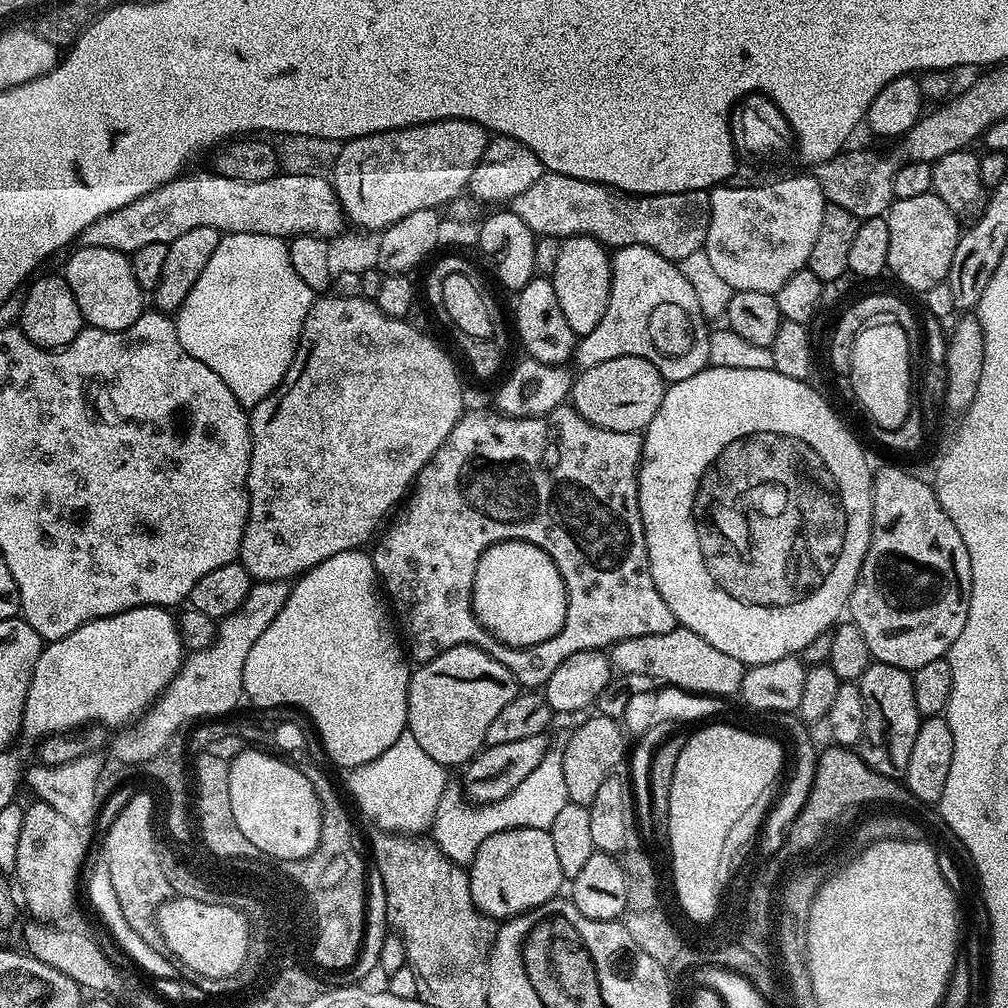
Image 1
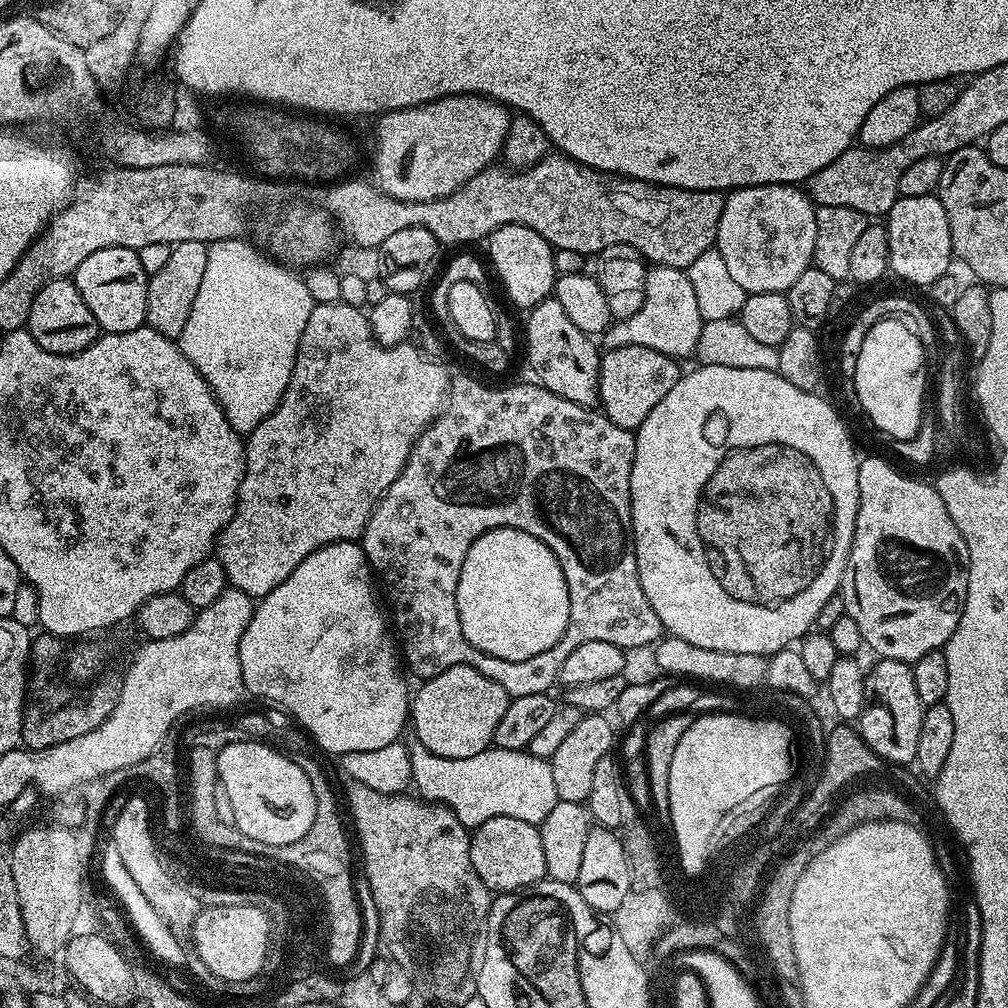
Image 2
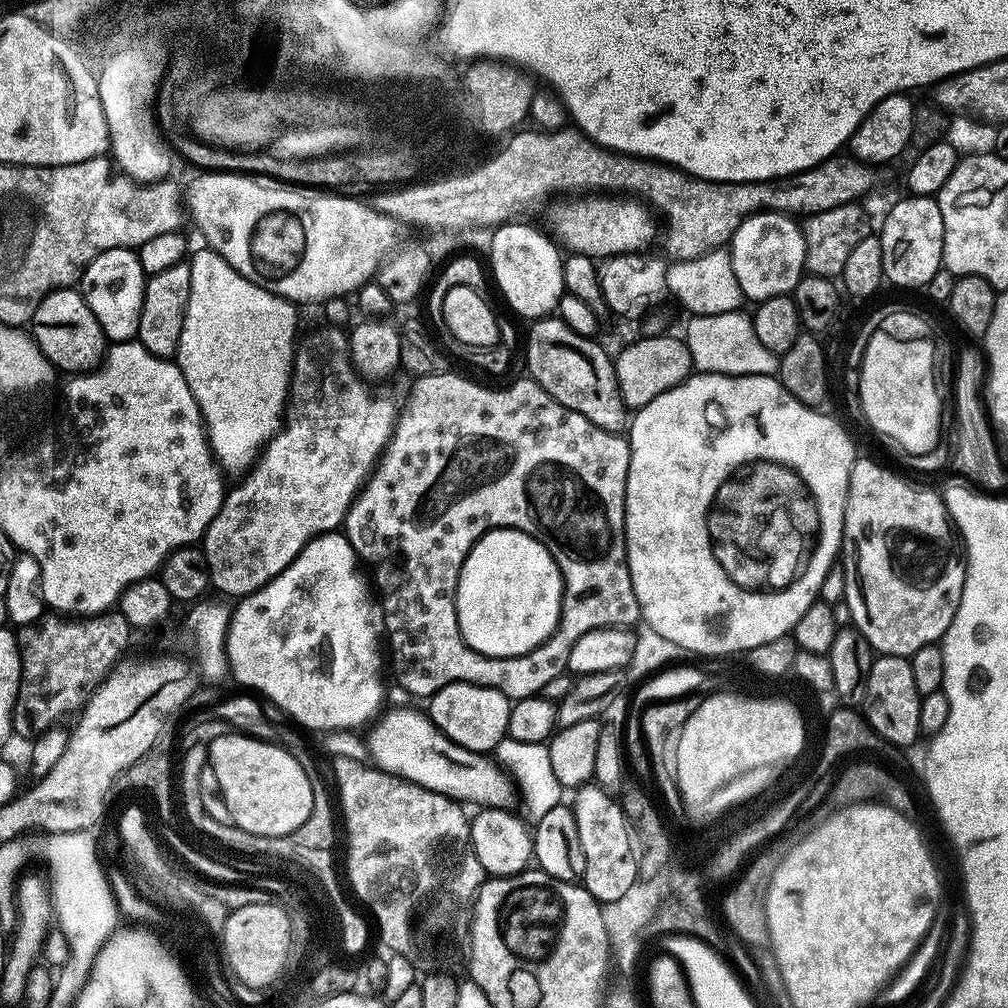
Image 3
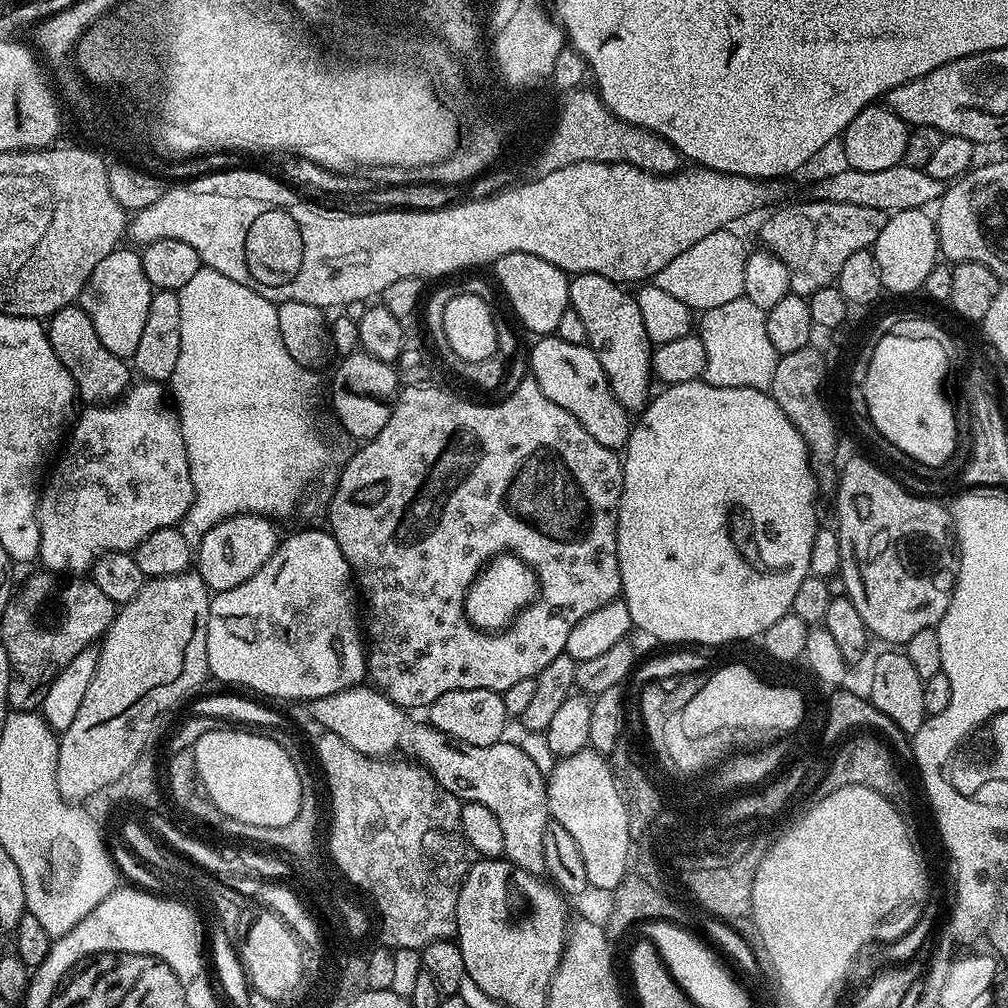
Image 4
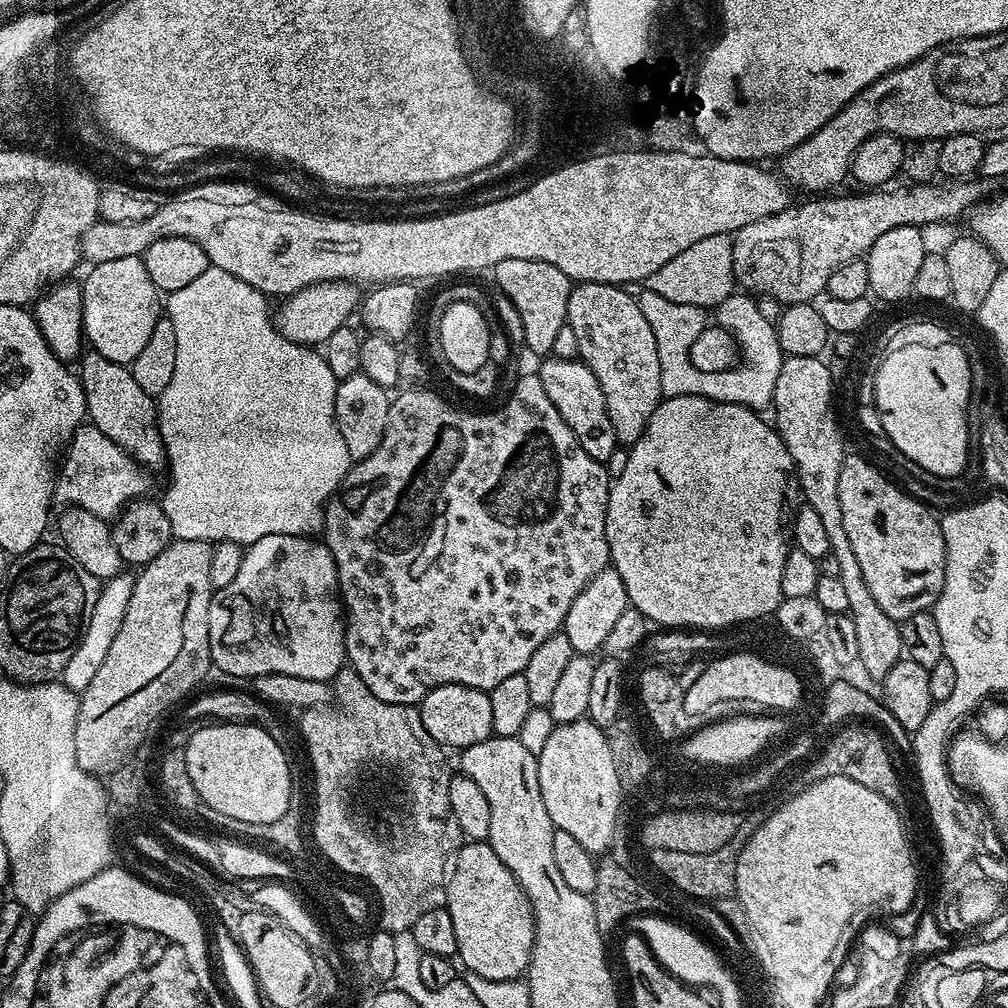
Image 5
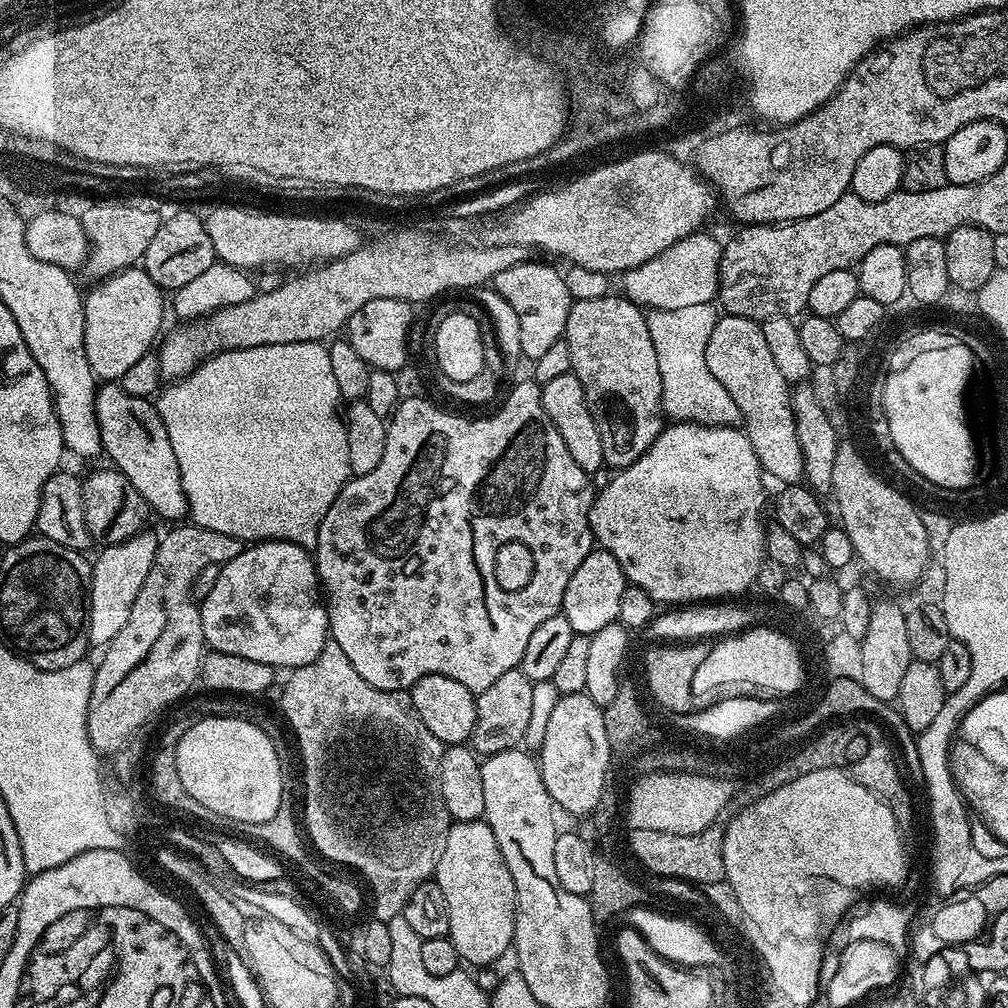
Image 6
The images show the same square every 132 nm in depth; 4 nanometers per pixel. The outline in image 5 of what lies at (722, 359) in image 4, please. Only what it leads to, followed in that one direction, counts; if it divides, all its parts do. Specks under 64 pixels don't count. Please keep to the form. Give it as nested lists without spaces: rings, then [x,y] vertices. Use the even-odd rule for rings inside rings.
[[[748,294],[727,296],[715,309],[715,323],[725,328],[736,340],[739,359],[744,360],[744,372],[729,370],[726,372],[684,372],[684,384],[680,384],[680,372],[672,376],[668,372],[668,384],[662,384],[662,390],[668,388],[670,396],[701,396],[715,400],[717,404],[743,404],[745,408],[766,410],[772,408],[774,386],[778,382],[778,370],[782,370],[786,359],[776,337],[775,323],[764,317],[764,312]]]

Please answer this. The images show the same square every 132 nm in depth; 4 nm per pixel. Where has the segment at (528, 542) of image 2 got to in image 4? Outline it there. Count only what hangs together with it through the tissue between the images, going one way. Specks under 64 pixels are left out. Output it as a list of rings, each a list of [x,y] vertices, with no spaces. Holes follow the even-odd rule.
[[[502,548],[480,562],[474,590],[468,600],[468,628],[484,638],[498,638],[512,632],[518,620],[544,600],[542,566],[522,556],[522,548]]]

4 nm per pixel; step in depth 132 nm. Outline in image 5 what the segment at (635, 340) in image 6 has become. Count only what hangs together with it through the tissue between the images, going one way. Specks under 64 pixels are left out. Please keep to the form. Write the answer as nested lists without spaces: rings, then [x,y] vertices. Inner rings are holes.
[[[577,283],[570,294],[567,323],[574,330],[574,338],[578,338],[579,359],[592,371],[594,378],[598,380],[598,386],[602,388],[610,422],[614,422],[617,441],[625,446],[634,445],[642,438],[663,397],[657,343],[650,324],[639,309],[637,297],[628,292],[631,291],[615,284]]]

